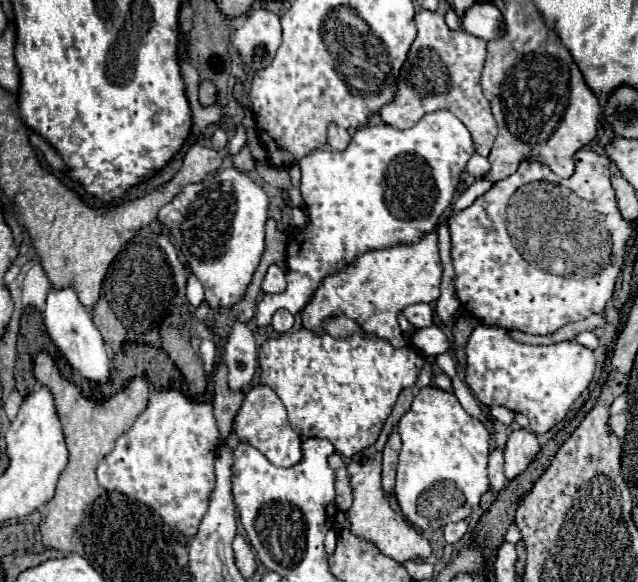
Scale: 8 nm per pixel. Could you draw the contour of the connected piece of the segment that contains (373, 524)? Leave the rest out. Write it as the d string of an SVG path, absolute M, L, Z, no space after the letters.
M422 370L422 374L418 376L418 384L416 386L410 386L406 390L400 392L398 396L398 402L390 414L390 418L386 420L386 426L380 434L380 438L376 440L376 444L364 448L362 452L354 454L348 462L348 476L350 476L350 484L352 484L352 490L354 490L354 504L352 508L348 510L348 518L350 518L350 530L352 534L360 536L360 538L366 538L370 542L374 542L378 546L378 550L390 558L394 558L396 562L406 562L406 560L424 560L432 554L432 548L430 548L430 542L414 530L414 526L404 520L404 516L400 512L394 512L388 504L388 498L384 496L382 492L382 486L380 486L380 472L382 472L382 448L388 440L388 434L392 432L394 424L402 418L402 414L408 412L412 400L414 400L414 390L420 390L428 386L428 370Z

